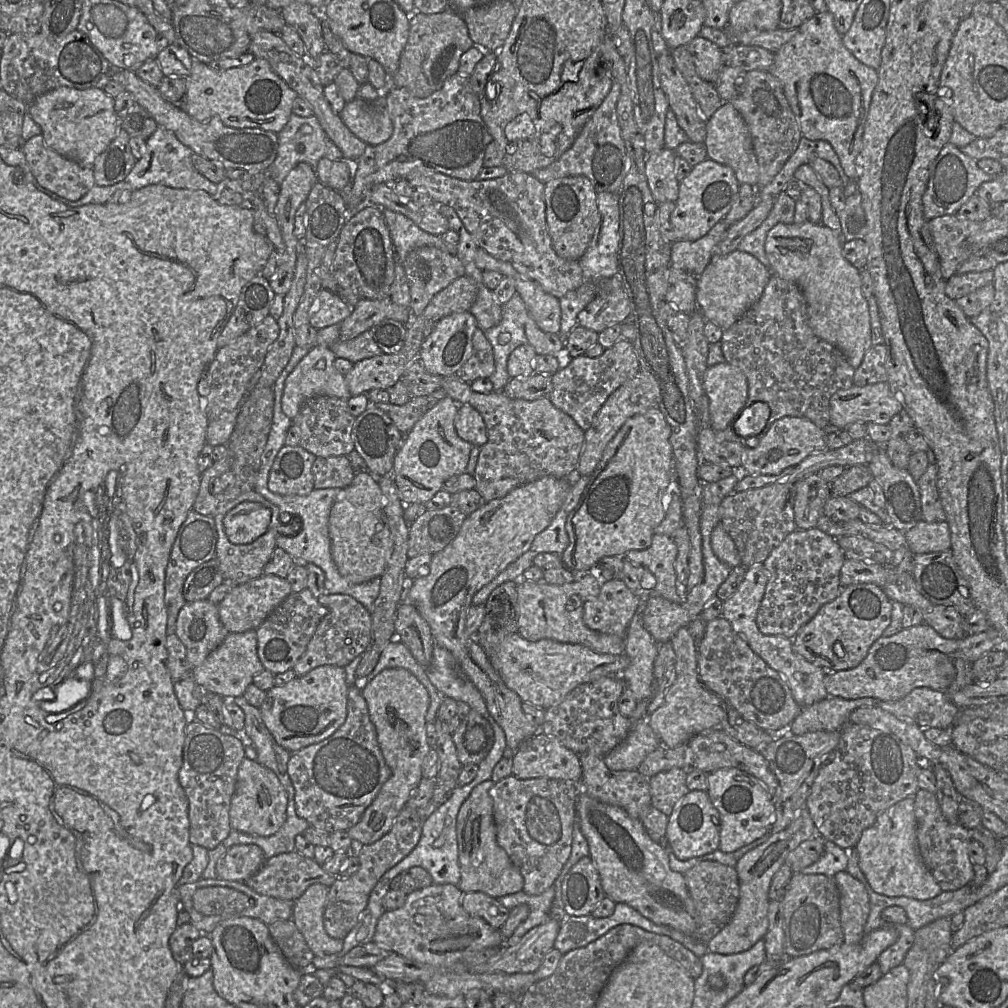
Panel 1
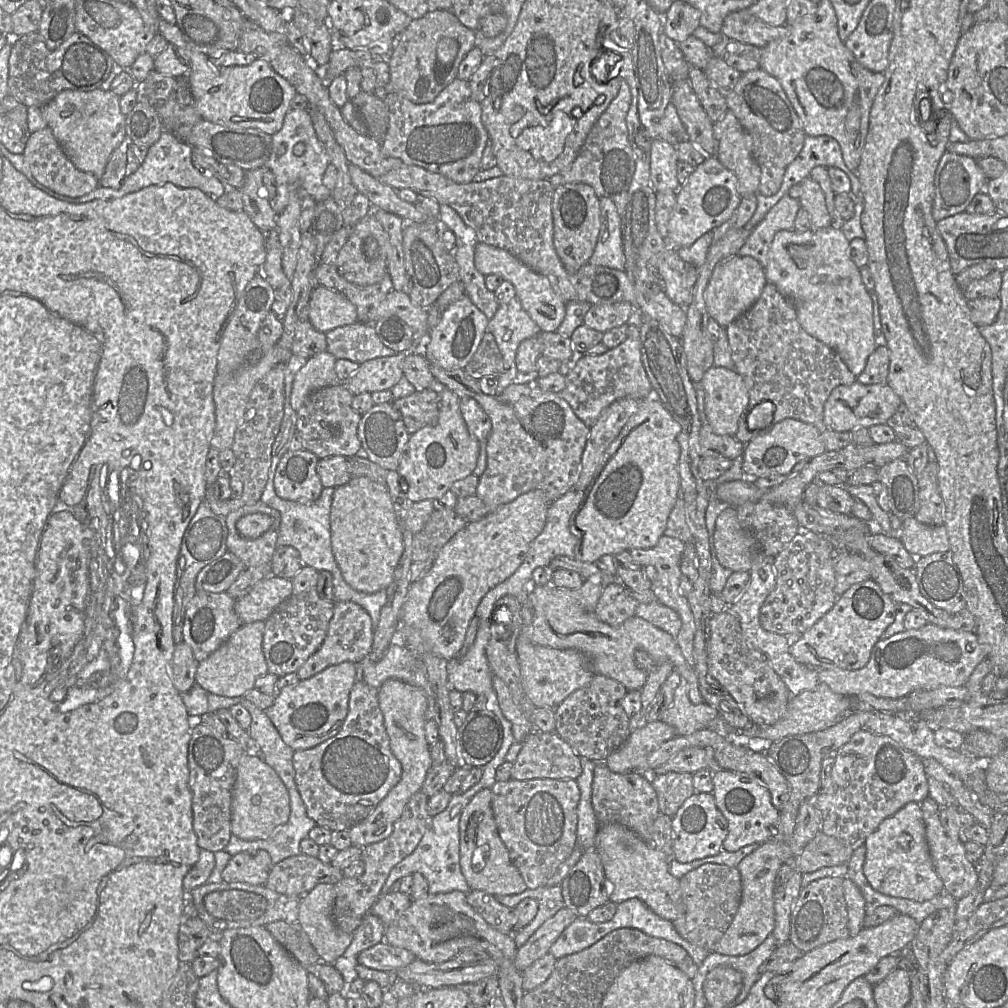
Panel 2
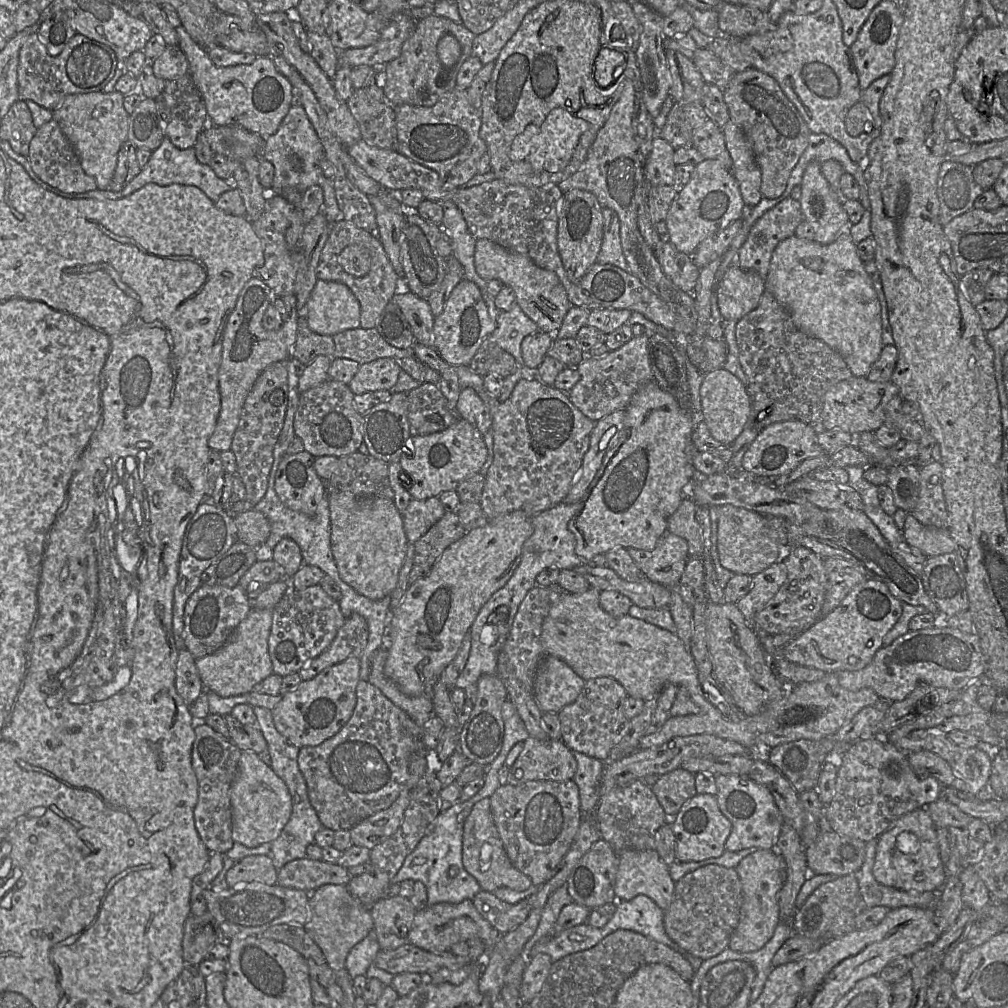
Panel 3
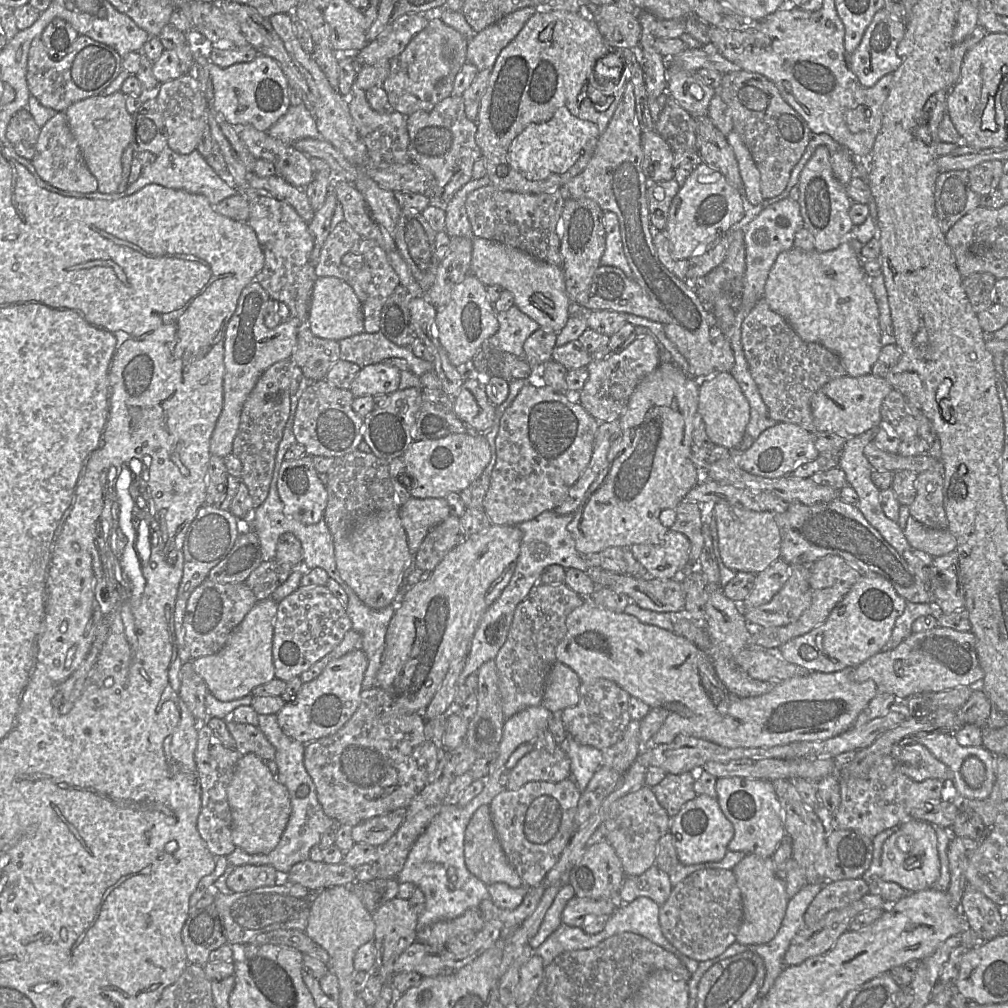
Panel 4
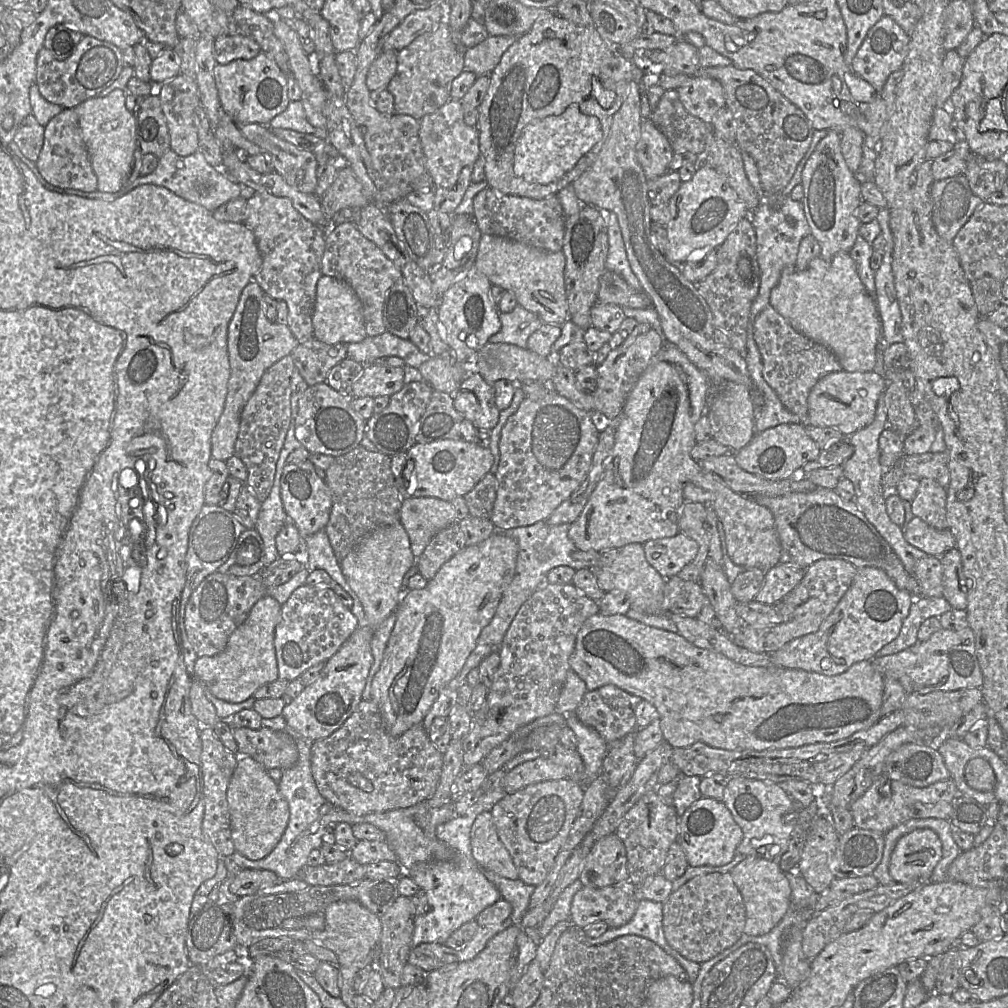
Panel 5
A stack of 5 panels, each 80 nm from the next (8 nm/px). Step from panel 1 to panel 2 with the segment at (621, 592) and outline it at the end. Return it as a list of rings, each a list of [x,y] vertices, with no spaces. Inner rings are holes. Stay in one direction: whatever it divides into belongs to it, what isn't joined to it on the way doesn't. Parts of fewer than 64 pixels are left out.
[[[618,580],[605,583],[595,608],[597,618],[617,627],[635,615],[639,602],[632,592]]]

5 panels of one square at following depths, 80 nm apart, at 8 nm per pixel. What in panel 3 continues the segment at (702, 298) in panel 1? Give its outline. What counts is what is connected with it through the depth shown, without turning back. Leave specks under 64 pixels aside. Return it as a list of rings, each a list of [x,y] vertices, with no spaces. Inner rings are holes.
[[[732,265],[720,281],[716,293],[724,321],[739,321],[754,310],[765,291],[765,280],[756,272]]]

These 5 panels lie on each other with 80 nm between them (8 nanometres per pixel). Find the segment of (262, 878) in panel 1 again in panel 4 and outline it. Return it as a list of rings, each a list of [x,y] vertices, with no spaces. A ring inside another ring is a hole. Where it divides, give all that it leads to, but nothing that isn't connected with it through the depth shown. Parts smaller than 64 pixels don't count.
[[[310,859],[293,865],[282,879],[300,884],[310,892],[319,892],[333,886],[350,886],[356,882],[354,868],[345,863],[328,864]]]

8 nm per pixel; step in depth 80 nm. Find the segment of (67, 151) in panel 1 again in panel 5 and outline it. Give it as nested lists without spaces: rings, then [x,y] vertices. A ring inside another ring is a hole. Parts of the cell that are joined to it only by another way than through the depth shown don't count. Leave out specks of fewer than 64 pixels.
[[[116,89],[105,97],[89,98],[74,108],[100,192],[115,193],[124,187],[137,148],[136,117],[126,108],[126,94],[125,90]]]

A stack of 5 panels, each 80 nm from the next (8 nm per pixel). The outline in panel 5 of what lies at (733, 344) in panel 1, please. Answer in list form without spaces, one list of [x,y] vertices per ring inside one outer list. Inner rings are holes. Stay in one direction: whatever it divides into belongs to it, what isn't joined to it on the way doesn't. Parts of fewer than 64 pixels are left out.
[[[768,305],[753,322],[753,337],[761,354],[763,362],[763,377],[776,392],[782,404],[793,414],[797,415],[801,424],[808,425],[808,397],[815,384],[825,375],[842,370],[836,356],[823,345],[816,343],[796,332],[791,325]]]

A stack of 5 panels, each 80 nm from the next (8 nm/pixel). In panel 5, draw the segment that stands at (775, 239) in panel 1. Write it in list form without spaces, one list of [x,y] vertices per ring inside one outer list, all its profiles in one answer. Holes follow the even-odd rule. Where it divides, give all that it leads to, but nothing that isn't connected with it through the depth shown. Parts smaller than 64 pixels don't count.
[[[838,252],[828,261],[821,257],[815,258],[810,262],[807,269],[802,271],[799,271],[796,268],[785,270],[778,284],[771,291],[769,305],[773,307],[776,312],[778,312],[796,332],[829,349],[838,359],[840,365],[842,366],[842,370],[851,373],[873,371],[876,362],[877,345],[881,338],[881,321],[876,301],[869,295],[863,283],[861,282],[857,273],[856,264],[848,252]]]

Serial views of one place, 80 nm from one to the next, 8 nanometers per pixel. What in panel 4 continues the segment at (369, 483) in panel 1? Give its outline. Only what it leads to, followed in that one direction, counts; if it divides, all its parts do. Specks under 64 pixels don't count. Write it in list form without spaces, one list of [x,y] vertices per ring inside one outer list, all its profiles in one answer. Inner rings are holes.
[[[399,510],[377,511],[359,519],[347,536],[334,541],[334,552],[340,577],[364,604],[373,609],[392,604],[411,561]]]

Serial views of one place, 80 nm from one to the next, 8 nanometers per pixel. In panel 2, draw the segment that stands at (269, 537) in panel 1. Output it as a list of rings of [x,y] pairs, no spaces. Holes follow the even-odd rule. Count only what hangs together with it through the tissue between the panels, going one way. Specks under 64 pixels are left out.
[[[261,500],[252,505],[243,506],[230,512],[226,517],[228,529],[227,549],[236,555],[246,566],[246,568],[258,567],[270,564],[275,549],[278,530],[281,521],[280,513],[264,504]],[[252,513],[264,513],[271,518],[270,528],[256,539],[245,539],[241,537],[236,529],[237,521]]]

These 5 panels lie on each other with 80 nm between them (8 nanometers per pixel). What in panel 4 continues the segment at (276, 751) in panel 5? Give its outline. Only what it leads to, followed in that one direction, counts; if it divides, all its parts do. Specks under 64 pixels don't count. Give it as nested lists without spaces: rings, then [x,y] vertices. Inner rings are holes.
[[[227,719],[227,727],[241,755],[256,754],[264,761],[274,761],[276,750],[258,726],[236,723]]]

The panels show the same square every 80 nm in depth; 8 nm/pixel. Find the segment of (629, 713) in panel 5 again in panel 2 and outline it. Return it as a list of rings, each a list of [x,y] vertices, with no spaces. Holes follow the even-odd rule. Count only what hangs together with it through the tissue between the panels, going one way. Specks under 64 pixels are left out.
[[[595,675],[590,683],[569,695],[554,709],[555,733],[580,756],[604,762],[628,738],[630,717],[622,707],[627,689],[618,681]]]

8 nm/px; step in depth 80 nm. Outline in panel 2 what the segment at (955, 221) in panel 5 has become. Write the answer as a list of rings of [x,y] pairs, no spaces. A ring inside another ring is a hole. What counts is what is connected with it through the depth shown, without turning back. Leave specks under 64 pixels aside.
[[[946,150],[939,161],[934,175],[933,219],[938,222],[947,217],[965,212],[974,196],[984,192],[987,180],[978,167],[977,160]]]

